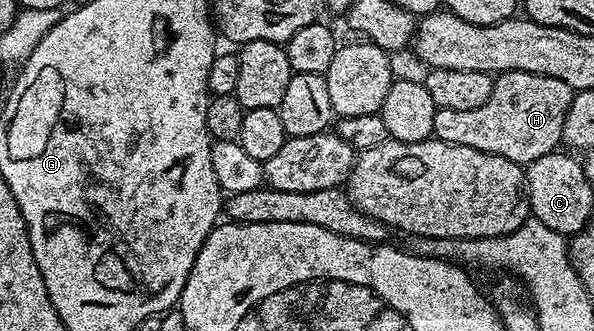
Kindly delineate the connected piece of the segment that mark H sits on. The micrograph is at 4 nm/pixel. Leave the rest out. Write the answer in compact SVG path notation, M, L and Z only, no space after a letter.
M505 70L495 75L490 100L486 100L482 108L466 112L454 108L437 109L432 132L443 142L478 148L478 152L506 156L511 162L527 164L557 153L564 141L564 125L573 93L571 86L562 80L554 80L554 76Z

